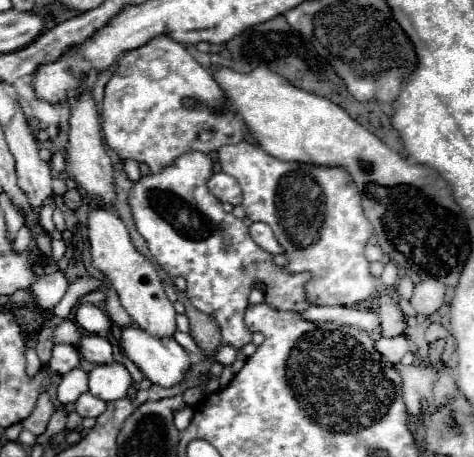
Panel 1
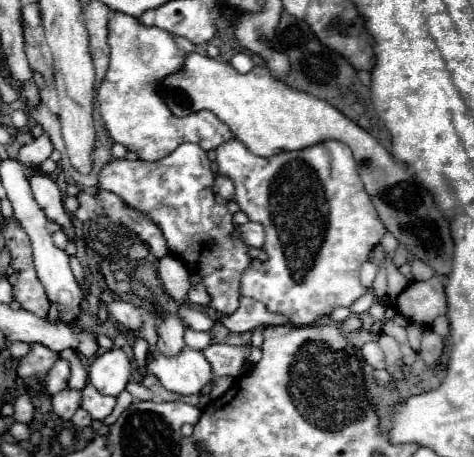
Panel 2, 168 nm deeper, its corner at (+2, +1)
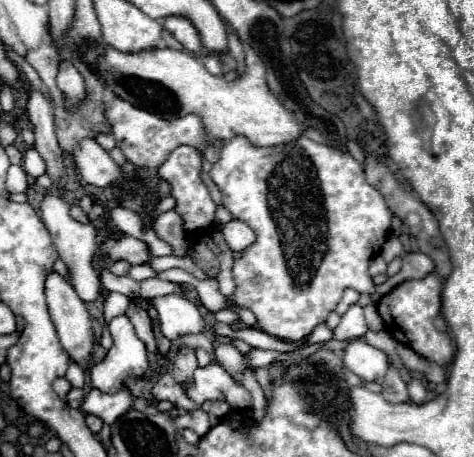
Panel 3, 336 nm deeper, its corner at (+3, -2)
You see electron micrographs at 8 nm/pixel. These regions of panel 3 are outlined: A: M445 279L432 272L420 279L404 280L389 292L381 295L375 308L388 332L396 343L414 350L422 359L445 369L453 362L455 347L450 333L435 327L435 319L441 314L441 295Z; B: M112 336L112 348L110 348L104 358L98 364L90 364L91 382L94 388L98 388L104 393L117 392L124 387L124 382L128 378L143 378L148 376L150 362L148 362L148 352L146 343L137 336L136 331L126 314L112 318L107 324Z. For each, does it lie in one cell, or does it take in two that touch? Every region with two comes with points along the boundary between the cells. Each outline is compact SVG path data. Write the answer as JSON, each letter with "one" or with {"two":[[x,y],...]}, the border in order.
{"A":"one","B":"one"}

